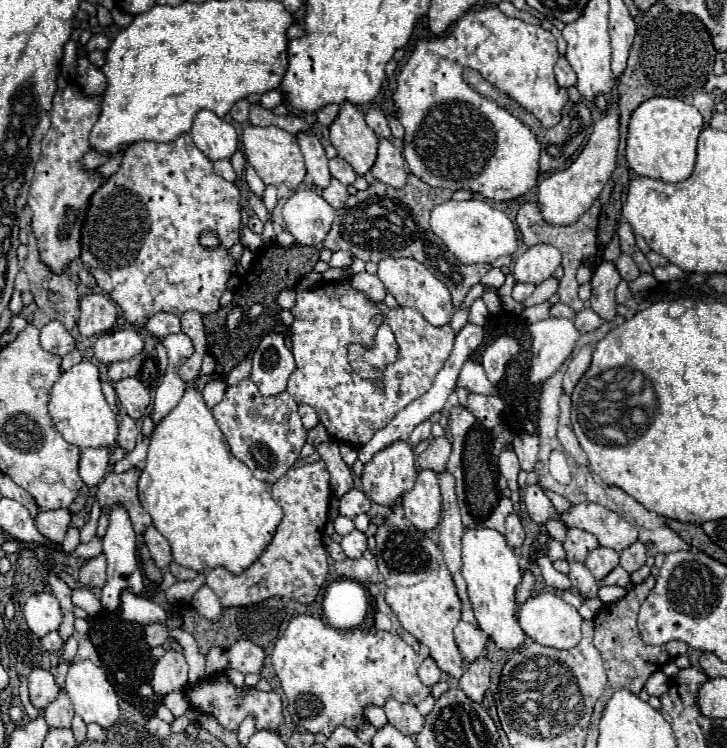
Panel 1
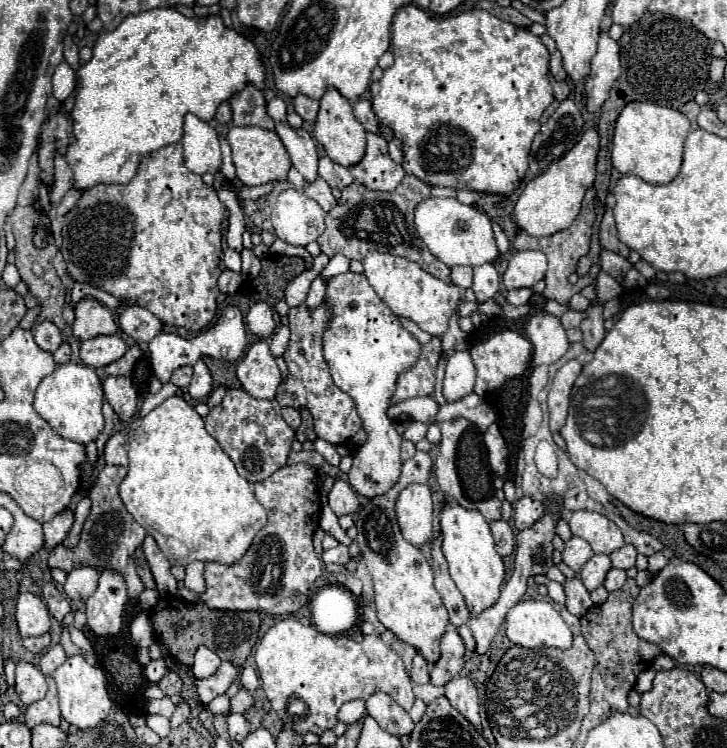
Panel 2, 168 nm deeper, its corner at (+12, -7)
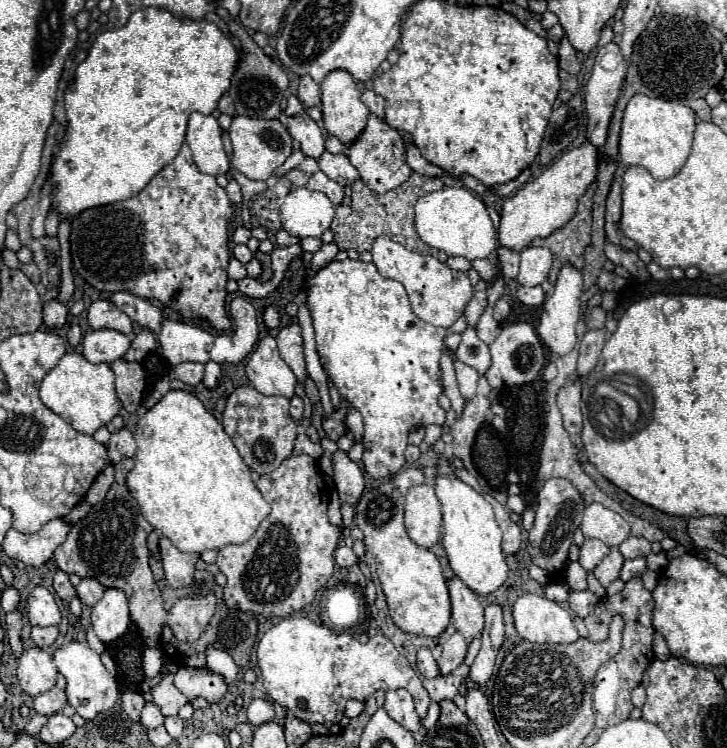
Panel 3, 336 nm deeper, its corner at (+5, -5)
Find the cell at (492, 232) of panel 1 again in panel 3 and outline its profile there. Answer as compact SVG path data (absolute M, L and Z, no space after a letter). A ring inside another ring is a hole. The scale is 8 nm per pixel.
M443 187L423 195L415 203L415 229L429 247L441 249L447 255L461 255L469 261L489 257L497 249L497 233L485 203L465 187Z

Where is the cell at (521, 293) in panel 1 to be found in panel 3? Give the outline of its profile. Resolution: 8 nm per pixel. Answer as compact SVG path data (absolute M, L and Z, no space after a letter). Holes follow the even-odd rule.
M535 285L535 287L519 287L517 297L519 297L521 303L533 307L533 305L541 305L543 303L545 293L543 293L543 289L539 285Z

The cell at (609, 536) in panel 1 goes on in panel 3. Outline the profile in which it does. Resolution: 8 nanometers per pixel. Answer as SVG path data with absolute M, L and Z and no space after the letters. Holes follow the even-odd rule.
M591 503L581 521L581 531L587 539L601 539L609 547L619 547L629 535L629 523L615 511L603 507L601 503Z

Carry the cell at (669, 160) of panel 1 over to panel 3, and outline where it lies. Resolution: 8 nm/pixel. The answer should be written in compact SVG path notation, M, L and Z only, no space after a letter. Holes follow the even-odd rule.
M633 95L623 111L621 121L621 163L627 167L641 165L655 179L669 179L677 175L689 157L695 125L695 111L687 105L681 105L677 101L665 101L659 97L653 99L647 95Z

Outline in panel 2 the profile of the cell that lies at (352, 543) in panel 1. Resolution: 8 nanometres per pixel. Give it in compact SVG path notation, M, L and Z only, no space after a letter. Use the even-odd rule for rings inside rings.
M338 545L334 549L328 549L322 553L322 561L324 563L338 563L338 565L346 565L350 561L348 555L348 547L346 545Z

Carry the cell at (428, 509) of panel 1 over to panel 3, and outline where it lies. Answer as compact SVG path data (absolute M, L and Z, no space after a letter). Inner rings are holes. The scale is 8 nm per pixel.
M415 485L405 497L405 527L421 547L433 547L441 537L441 505L431 485Z

